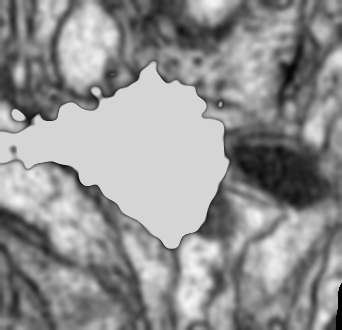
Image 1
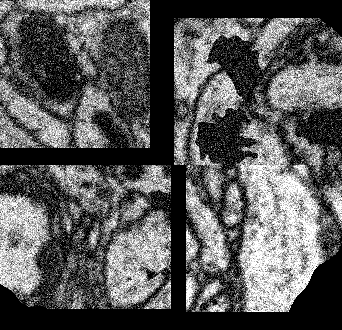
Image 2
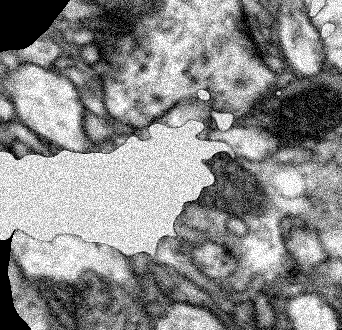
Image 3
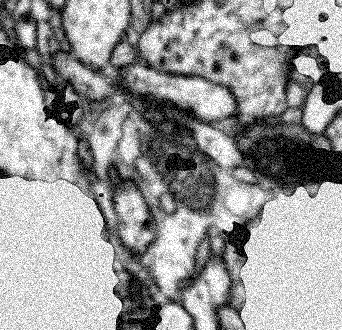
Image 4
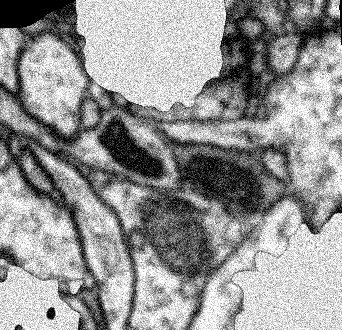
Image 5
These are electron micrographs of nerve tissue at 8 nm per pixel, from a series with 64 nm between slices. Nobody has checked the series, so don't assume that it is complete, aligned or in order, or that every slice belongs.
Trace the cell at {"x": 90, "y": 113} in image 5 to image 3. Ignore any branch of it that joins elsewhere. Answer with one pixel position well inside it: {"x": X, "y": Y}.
{"x": 96, "y": 128}

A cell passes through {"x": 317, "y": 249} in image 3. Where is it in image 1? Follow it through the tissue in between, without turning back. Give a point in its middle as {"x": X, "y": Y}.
{"x": 222, "y": 314}

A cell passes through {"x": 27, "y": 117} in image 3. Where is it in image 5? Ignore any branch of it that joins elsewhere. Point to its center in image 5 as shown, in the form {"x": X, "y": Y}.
{"x": 53, "y": 83}

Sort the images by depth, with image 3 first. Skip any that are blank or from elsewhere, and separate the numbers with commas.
3, 4, 1, 2, 5

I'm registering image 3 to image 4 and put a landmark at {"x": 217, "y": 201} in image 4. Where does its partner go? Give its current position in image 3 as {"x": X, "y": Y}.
{"x": 275, "y": 196}

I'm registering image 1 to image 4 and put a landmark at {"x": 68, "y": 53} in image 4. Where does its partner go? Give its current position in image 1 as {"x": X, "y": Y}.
{"x": 59, "y": 87}

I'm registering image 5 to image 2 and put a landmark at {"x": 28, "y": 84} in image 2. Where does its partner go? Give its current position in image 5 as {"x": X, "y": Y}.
{"x": 233, "y": 154}

